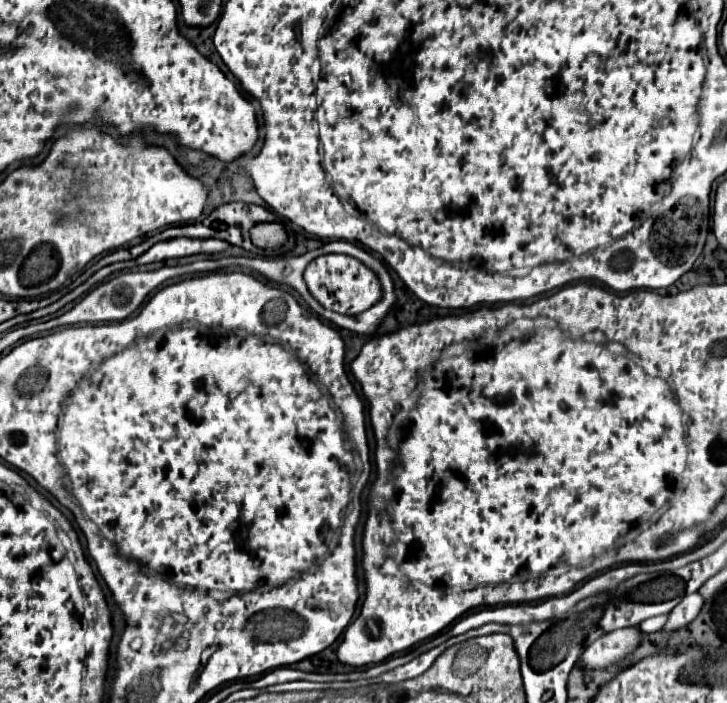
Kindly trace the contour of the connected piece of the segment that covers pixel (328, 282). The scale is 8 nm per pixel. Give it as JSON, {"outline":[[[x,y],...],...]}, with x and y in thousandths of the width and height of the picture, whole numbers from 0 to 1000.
{"outline":[[[446,363],[432,368],[418,388],[426,417],[448,437],[473,448],[492,448],[525,425],[523,397],[498,371],[476,363]]]}

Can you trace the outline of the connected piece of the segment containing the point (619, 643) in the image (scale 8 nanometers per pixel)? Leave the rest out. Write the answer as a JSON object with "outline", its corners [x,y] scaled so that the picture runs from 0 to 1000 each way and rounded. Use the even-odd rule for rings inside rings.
{"outline":[[[861,892],[820,909],[812,920],[806,920],[798,937],[803,940],[806,952],[828,952],[842,943],[850,943],[853,937],[867,932],[878,917],[880,917],[880,895]]]}

